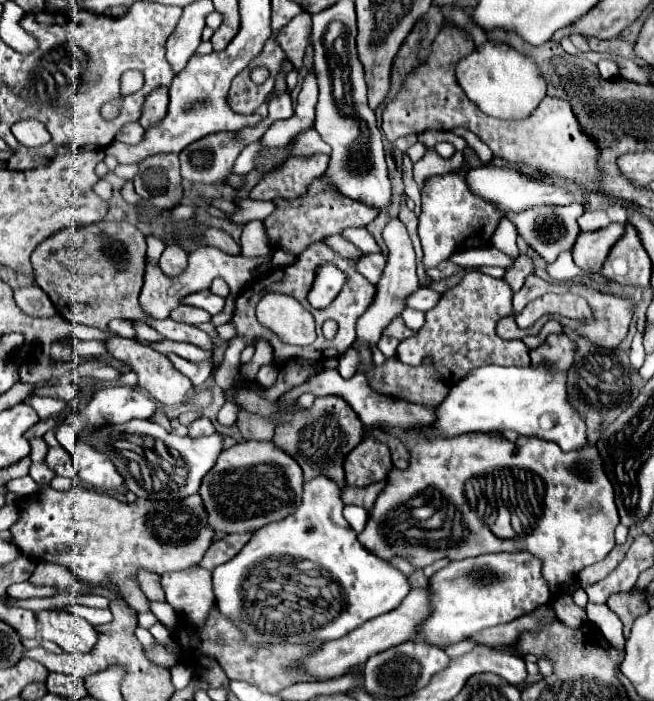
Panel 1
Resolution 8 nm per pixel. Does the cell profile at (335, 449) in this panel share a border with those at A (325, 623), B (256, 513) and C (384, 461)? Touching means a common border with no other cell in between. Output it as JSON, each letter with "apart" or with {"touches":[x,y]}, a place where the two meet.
{"A":{"touches":[328,477]},"B":{"touches":[292,457]},"C":{"touches":[346,456]}}

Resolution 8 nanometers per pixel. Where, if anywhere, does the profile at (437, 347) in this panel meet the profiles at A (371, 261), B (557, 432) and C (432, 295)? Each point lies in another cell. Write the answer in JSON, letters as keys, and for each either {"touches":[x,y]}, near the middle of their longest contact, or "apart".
{"A":"apart","B":{"touches":[490,364]},"C":{"touches":[436,304]}}

